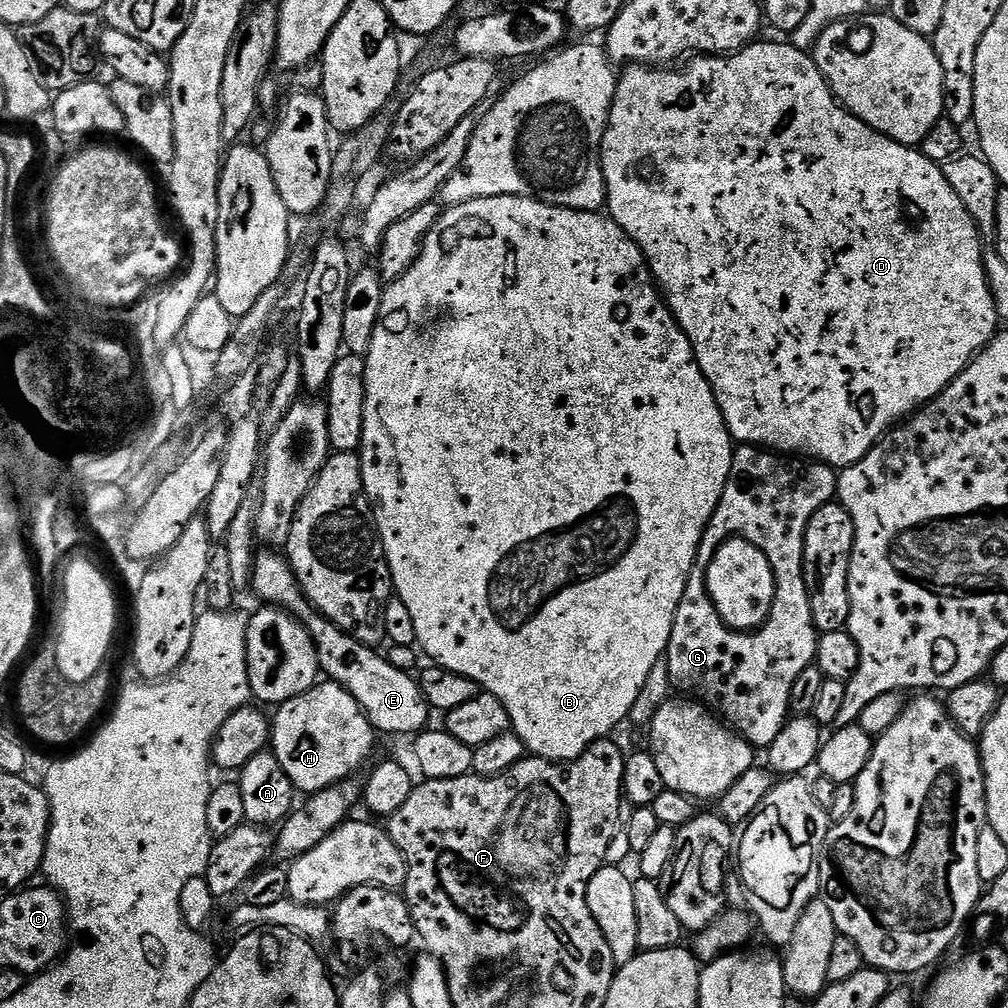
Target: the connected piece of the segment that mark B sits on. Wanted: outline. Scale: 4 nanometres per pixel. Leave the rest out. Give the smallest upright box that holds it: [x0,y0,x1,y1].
[326,196,734,762]

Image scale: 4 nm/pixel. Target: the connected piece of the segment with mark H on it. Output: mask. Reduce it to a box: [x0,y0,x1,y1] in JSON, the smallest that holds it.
[270,682,378,794]

